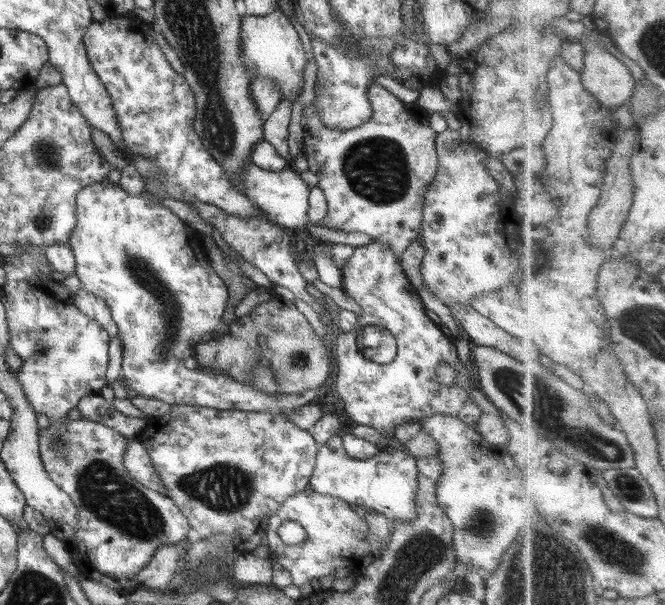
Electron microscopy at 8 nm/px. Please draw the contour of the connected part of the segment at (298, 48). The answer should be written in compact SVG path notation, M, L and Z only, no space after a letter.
M278 8L265 17L245 18L240 24L240 37L242 37L242 61L248 65L250 77L274 79L280 85L282 99L288 97L294 102L302 94L307 56L300 36L288 16Z

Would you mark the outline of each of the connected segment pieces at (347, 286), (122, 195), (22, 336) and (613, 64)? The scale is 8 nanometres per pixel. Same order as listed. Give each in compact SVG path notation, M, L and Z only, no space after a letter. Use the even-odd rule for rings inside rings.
M372 240L367 245L356 247L352 256L341 268L341 288L348 297L354 299L361 306L361 314L358 315L358 324L352 330L338 332L336 337L335 353L336 362L338 362L336 392L338 392L340 400L344 402L344 410L351 422L376 428L385 436L380 443L376 444L380 450L391 450L393 430L400 424L412 421L422 422L424 417L448 414L462 419L470 427L476 428L476 424L482 416L482 410L470 399L470 387L474 386L469 379L470 372L458 358L454 342L442 332L440 325L434 323L432 318L426 315L427 308L422 304L415 287L408 281L400 261L401 258L396 256L386 244ZM370 325L381 326L396 337L397 354L390 364L376 364L360 352L356 336L362 328ZM444 363L452 365L457 370L458 378L456 378L454 387L438 382L437 368L438 365Z
M106 179L90 184L76 194L77 226L72 231L69 243L76 259L75 274L82 288L93 296L106 301L112 319L118 327L118 337L122 339L122 374L130 389L140 396L156 398L171 405L187 407L216 408L216 410L242 410L244 412L286 411L292 413L296 404L313 402L314 392L289 395L264 394L252 385L240 381L222 372L210 373L206 370L190 370L184 363L192 362L195 352L194 342L204 343L204 334L226 328L222 315L226 310L229 292L226 284L212 269L206 253L201 246L201 233L193 230L184 220L180 220L171 210L154 201L148 192L139 196L130 196L120 184Z
M24 243L20 245L22 248L22 252L18 252L16 256L5 256L1 260L2 266L4 266L4 270L6 272L7 280L6 283L1 287L5 306L5 316L8 324L8 330L10 330L10 346L13 348L13 351L20 357L22 360L22 365L20 365L20 369L15 372L16 380L20 382L20 386L22 386L22 390L24 390L24 396L26 396L26 400L28 400L29 404L32 404L32 408L38 412L38 414L46 414L50 421L50 426L55 423L64 423L68 421L68 412L72 410L72 408L76 408L78 403L84 396L98 396L101 394L100 389L104 388L108 384L106 382L106 372L108 368L108 348L109 348L109 340L110 335L108 335L108 331L100 328L100 324L96 323L94 319L90 319L88 315L82 313L76 305L74 305L74 301L72 301L73 296L65 289L63 284L61 284L62 278L60 278L56 272L53 272L52 265L46 259L46 255L44 254L44 249L42 246L34 245L32 243ZM60 282L60 294L62 296L56 297L52 293L52 287L50 287L50 283Z
M592 38L584 44L586 68L583 73L588 90L607 109L631 102L639 82L628 64Z

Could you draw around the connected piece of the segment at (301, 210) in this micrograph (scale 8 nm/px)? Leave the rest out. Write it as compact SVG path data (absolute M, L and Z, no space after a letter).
M250 163L242 177L230 179L248 199L264 213L264 218L280 227L296 229L309 223L308 198L311 189L302 180L294 167L289 166L281 172L269 172Z

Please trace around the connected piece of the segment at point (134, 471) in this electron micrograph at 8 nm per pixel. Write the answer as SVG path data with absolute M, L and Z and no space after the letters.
M137 438L128 439L123 462L134 480L146 488L168 496L168 492L166 492L166 488L164 488L164 484L162 484L162 480L160 480L160 476L148 456L146 447Z

